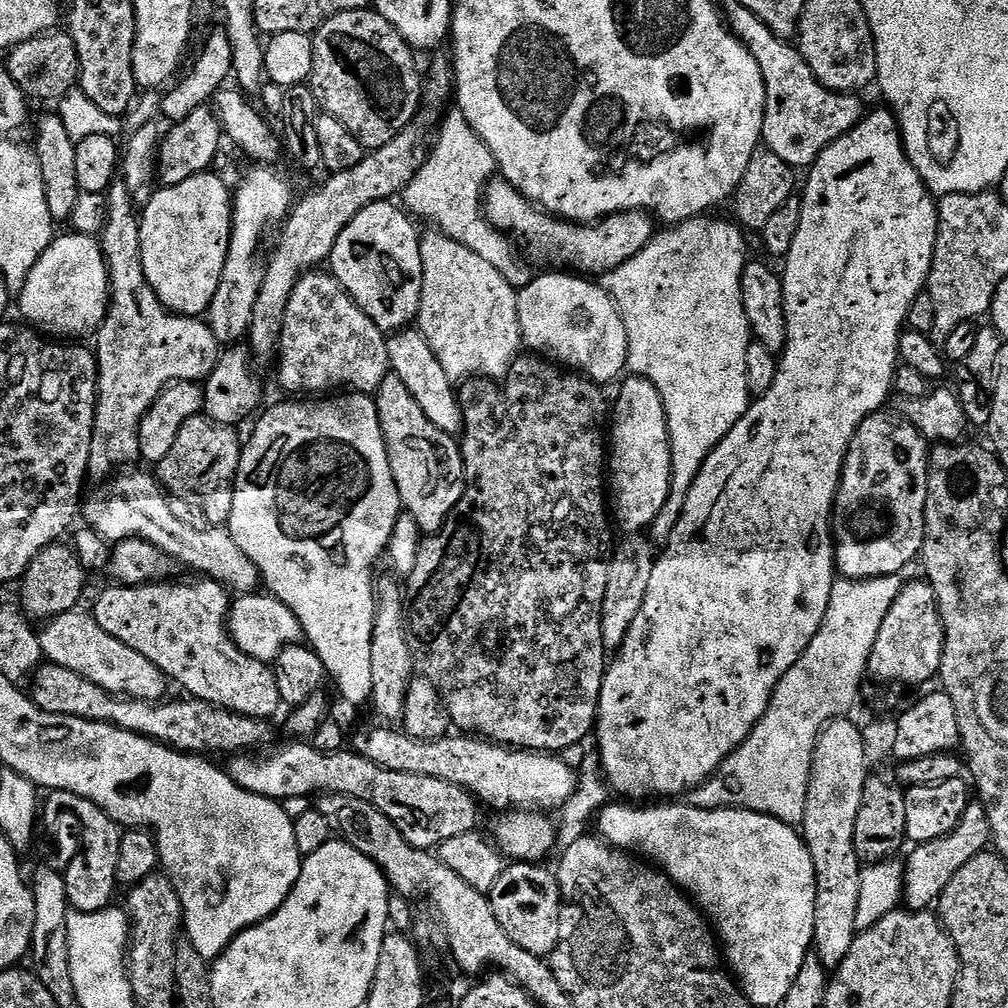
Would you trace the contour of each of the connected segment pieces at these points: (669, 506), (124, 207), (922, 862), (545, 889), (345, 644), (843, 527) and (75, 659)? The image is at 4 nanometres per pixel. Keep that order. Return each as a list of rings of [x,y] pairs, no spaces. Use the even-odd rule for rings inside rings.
[[[708,214],[695,216],[692,220],[683,220],[681,224],[664,230],[668,232],[661,231],[651,244],[643,248],[634,258],[622,262],[622,266],[618,266],[613,272],[608,273],[602,280],[602,287],[611,294],[612,300],[616,303],[616,309],[620,312],[620,317],[624,319],[626,326],[626,338],[628,339],[627,371],[631,375],[641,376],[643,380],[650,381],[658,390],[658,394],[664,403],[666,418],[668,419],[668,441],[672,447],[672,492],[668,495],[663,515],[665,517],[672,516],[671,518],[679,517],[688,497],[690,486],[696,481],[696,476],[700,472],[700,467],[704,465],[708,455],[723,442],[726,434],[730,434],[734,425],[744,417],[750,403],[748,383],[746,382],[746,354],[754,342],[754,337],[744,309],[742,282],[740,281],[744,267],[747,266],[750,259],[750,253],[748,253],[748,244],[744,241],[743,234],[745,235],[745,233],[735,223],[731,222],[730,224],[726,220],[711,220],[710,217],[711,215]]]
[[[116,182],[108,189],[106,195],[109,206],[108,224],[98,239],[100,249],[108,260],[110,303],[108,317],[94,337],[96,368],[100,371],[100,378],[96,383],[96,422],[88,463],[88,474],[93,481],[104,480],[111,472],[116,474],[135,465],[132,463],[141,459],[140,424],[156,400],[171,385],[207,381],[220,364],[222,355],[222,345],[218,338],[214,338],[211,328],[203,319],[173,315],[164,307],[158,294],[154,294],[142,266],[138,208],[131,200],[130,190],[123,182]]]
[[[978,802],[969,803],[966,814],[962,814],[962,822],[953,832],[946,834],[946,838],[936,838],[934,842],[918,844],[911,849],[913,852],[903,865],[903,903],[914,912],[935,909],[946,886],[950,886],[950,880],[972,858],[978,858],[978,854],[989,851],[991,843],[992,831],[986,818],[986,810]]]
[[[512,862],[494,882],[490,893],[494,915],[506,934],[522,950],[535,956],[551,957],[552,951],[560,945],[560,904],[562,893],[560,883],[551,871],[536,862]]]
[[[336,394],[331,398],[320,398],[317,404],[276,404],[256,424],[252,437],[246,440],[240,454],[240,473],[236,475],[236,493],[234,506],[230,510],[230,518],[226,525],[234,542],[260,571],[263,587],[277,600],[289,606],[290,610],[303,627],[307,643],[322,658],[324,671],[336,683],[340,696],[348,704],[368,704],[373,699],[374,686],[372,671],[372,640],[376,618],[376,603],[374,599],[374,573],[380,555],[385,555],[391,542],[395,522],[400,516],[402,505],[396,483],[390,470],[388,451],[384,445],[384,435],[378,422],[376,401],[368,394]]]
[[[877,410],[873,416],[860,423],[854,438],[848,441],[848,453],[844,456],[844,468],[840,471],[840,489],[836,492],[836,506],[832,513],[832,530],[836,550],[836,566],[839,575],[846,580],[880,579],[883,576],[894,576],[903,573],[903,568],[912,559],[919,557],[924,550],[924,537],[930,532],[930,513],[928,510],[928,461],[930,459],[930,444],[908,420],[895,411]]]
[[[75,610],[64,613],[56,619],[47,621],[48,628],[39,633],[41,650],[51,663],[62,666],[66,670],[74,670],[74,674],[82,674],[82,678],[90,678],[94,686],[102,686],[110,694],[130,700],[151,700],[160,702],[170,689],[170,681],[150,658],[142,658],[138,650],[130,650],[118,638],[106,634],[102,626],[98,626],[95,615]]]

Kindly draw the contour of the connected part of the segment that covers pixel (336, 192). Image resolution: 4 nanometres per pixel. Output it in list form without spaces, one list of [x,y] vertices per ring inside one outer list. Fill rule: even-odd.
[[[404,134],[395,136],[386,146],[369,151],[364,155],[362,162],[358,162],[358,166],[354,166],[354,170],[331,173],[327,177],[328,181],[317,192],[302,200],[297,199],[293,203],[282,225],[284,233],[280,236],[280,242],[276,246],[272,260],[270,256],[264,269],[264,281],[260,287],[258,302],[254,302],[254,314],[250,318],[250,326],[248,327],[246,348],[250,353],[251,363],[257,369],[268,368],[271,364],[273,367],[274,361],[277,359],[280,351],[280,335],[284,329],[284,319],[286,318],[286,306],[290,302],[290,294],[294,294],[294,286],[298,286],[298,282],[308,272],[319,269],[331,261],[334,242],[338,242],[342,230],[346,230],[346,226],[350,226],[350,222],[357,214],[366,210],[366,206],[383,204],[399,197],[424,165],[426,148],[423,148],[418,141],[407,140],[408,138]]]

